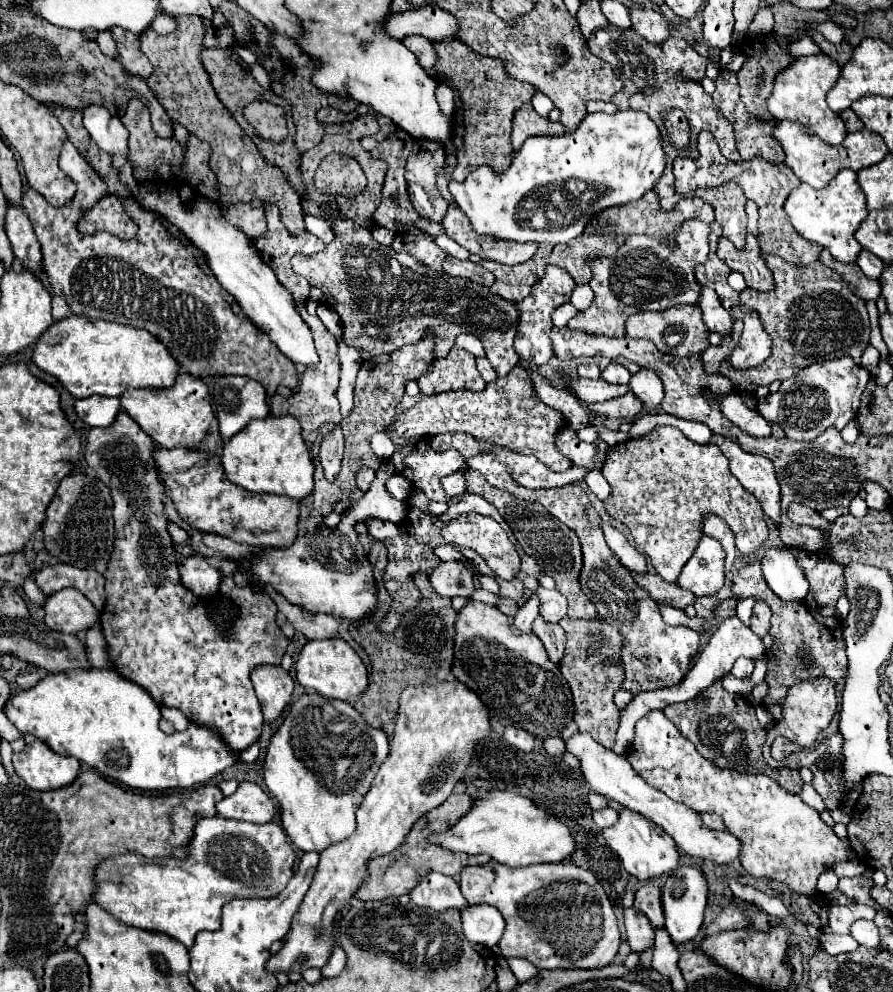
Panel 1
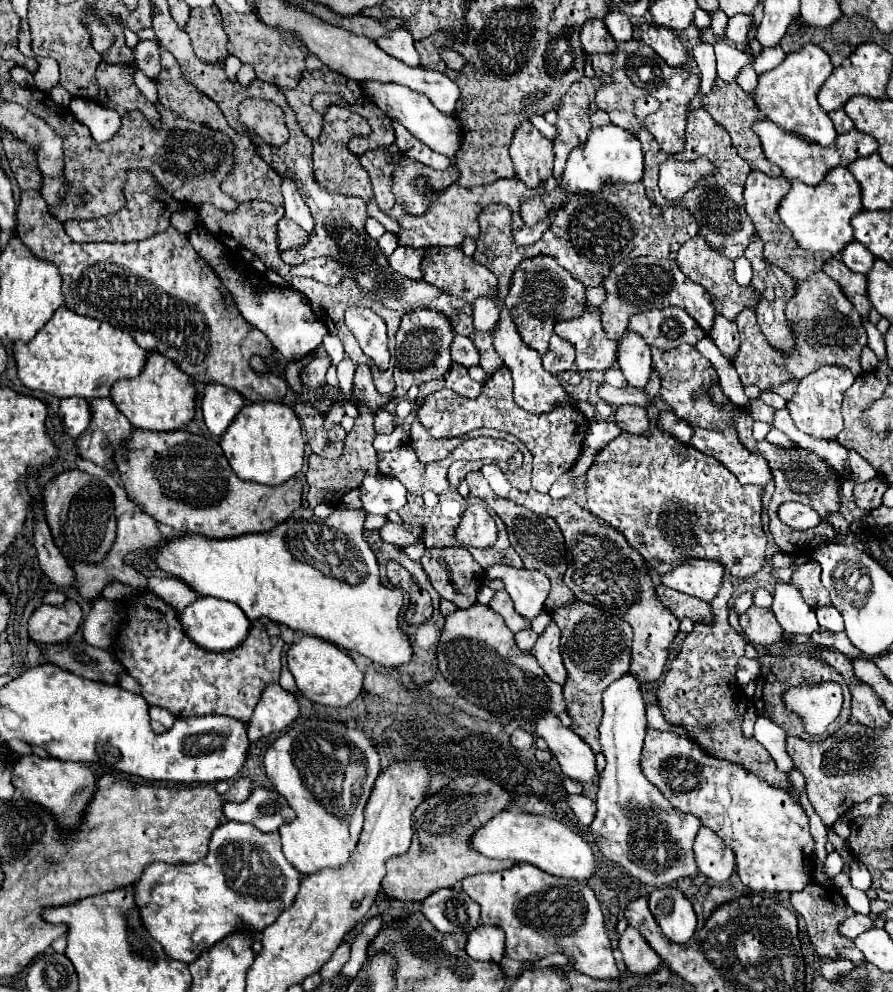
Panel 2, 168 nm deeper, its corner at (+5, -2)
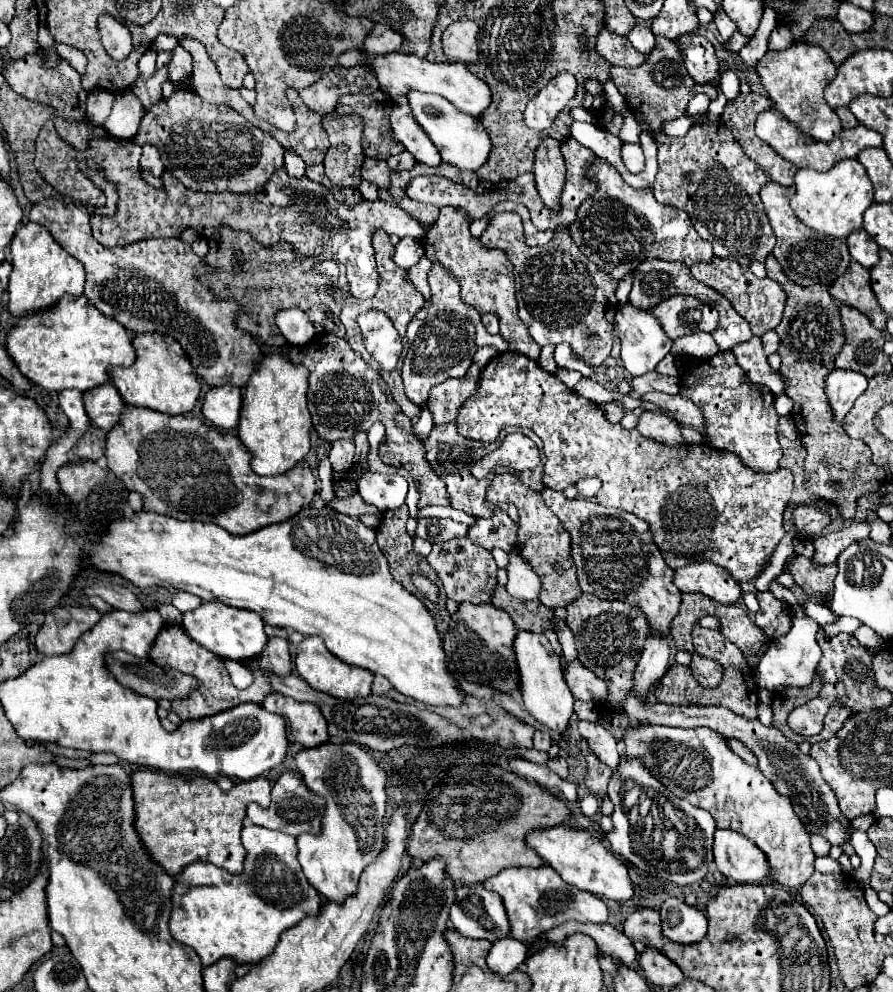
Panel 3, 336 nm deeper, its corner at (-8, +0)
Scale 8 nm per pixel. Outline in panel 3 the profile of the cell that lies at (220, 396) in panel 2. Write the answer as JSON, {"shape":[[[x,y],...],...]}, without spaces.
{"shape":[[[235,386],[211,388],[201,406],[203,416],[221,430],[231,430],[237,426],[241,412],[241,390]]]}

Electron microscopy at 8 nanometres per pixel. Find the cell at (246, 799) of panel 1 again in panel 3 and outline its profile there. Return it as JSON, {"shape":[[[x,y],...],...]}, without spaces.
{"shape":[[[283,772],[277,782],[273,784],[273,792],[271,792],[273,800],[269,808],[261,808],[257,804],[247,806],[247,818],[253,824],[259,824],[263,828],[269,830],[279,830],[291,836],[299,836],[299,834],[319,834],[321,830],[321,820],[323,820],[323,798],[319,798],[317,794],[311,794],[311,790],[305,788],[305,782],[301,778],[299,772]]]}

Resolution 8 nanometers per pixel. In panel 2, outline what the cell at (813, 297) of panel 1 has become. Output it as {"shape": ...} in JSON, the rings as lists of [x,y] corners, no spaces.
{"shape":[[[822,270],[812,272],[808,280],[796,282],[796,294],[786,304],[786,316],[790,316],[790,328],[796,340],[796,348],[790,352],[778,352],[774,346],[766,342],[762,330],[758,328],[756,316],[752,308],[744,308],[736,316],[738,332],[740,332],[740,348],[730,358],[744,386],[758,386],[762,392],[770,392],[778,384],[786,384],[790,380],[800,380],[806,374],[818,370],[824,364],[842,364],[852,370],[852,374],[860,374],[860,352],[866,346],[866,328],[850,300],[846,300],[838,282],[830,280]]]}

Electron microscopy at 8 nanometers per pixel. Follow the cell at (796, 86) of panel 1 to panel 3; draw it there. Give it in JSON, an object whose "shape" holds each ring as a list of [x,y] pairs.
{"shape":[[[799,42],[791,44],[785,50],[767,52],[757,62],[755,72],[759,74],[761,86],[769,94],[773,108],[779,110],[789,122],[799,126],[807,136],[821,142],[831,142],[839,136],[843,126],[833,108],[823,98],[825,86],[837,76],[837,66],[831,62],[829,54],[821,46]]]}

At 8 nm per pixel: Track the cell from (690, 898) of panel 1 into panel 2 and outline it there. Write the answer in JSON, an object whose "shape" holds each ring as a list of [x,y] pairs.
{"shape":[[[656,888],[648,896],[648,904],[652,916],[656,918],[666,938],[670,938],[676,944],[684,944],[694,936],[696,914],[692,902],[684,896],[680,888]]]}

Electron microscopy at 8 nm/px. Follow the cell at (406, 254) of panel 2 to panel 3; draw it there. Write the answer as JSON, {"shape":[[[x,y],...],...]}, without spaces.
{"shape":[[[423,256],[421,258],[421,262],[417,264],[417,266],[413,266],[409,272],[407,272],[407,276],[409,276],[409,280],[413,282],[413,286],[421,292],[421,296],[427,300],[427,298],[431,298],[431,290],[429,290],[429,286],[427,286],[427,274],[429,274],[429,270],[431,270],[431,260],[427,258],[427,256]]]}

